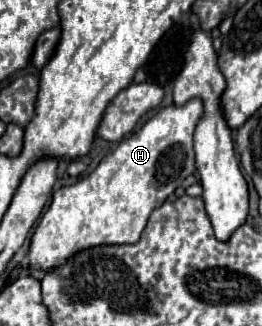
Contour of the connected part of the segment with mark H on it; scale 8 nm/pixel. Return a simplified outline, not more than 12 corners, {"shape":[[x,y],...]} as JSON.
{"shape":[[200,100],[158,110],[56,190],[30,242],[42,280],[136,244],[194,172]]}

